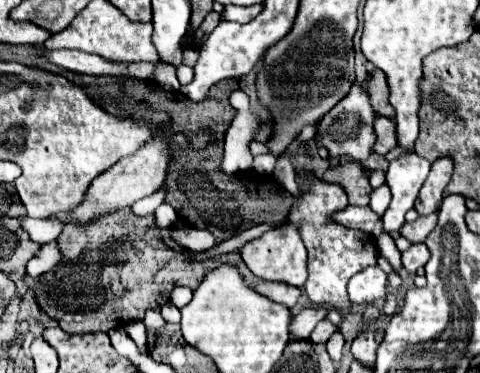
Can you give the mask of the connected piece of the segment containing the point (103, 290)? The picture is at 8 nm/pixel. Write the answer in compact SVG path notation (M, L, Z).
M130 207L102 215L92 223L68 223L58 237L58 245L64 261L46 273L34 289L38 305L68 333L108 333L132 321L142 321L148 309L160 311L168 303L174 287L184 285L194 291L204 275L220 265L236 265L250 287L260 283L242 263L240 253L224 253L200 261L196 259L200 253L172 239L172 227L160 229L154 215L138 217Z

